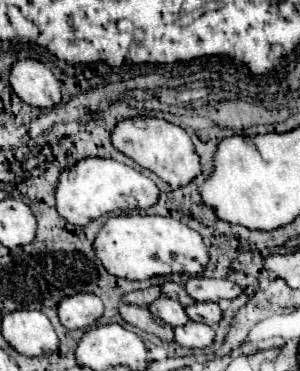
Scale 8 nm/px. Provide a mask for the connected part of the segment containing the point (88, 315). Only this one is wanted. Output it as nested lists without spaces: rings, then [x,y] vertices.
[[[88,292],[64,298],[58,306],[60,322],[68,330],[94,326],[96,320],[102,316],[102,312],[104,312],[102,300],[96,294],[88,294]]]

